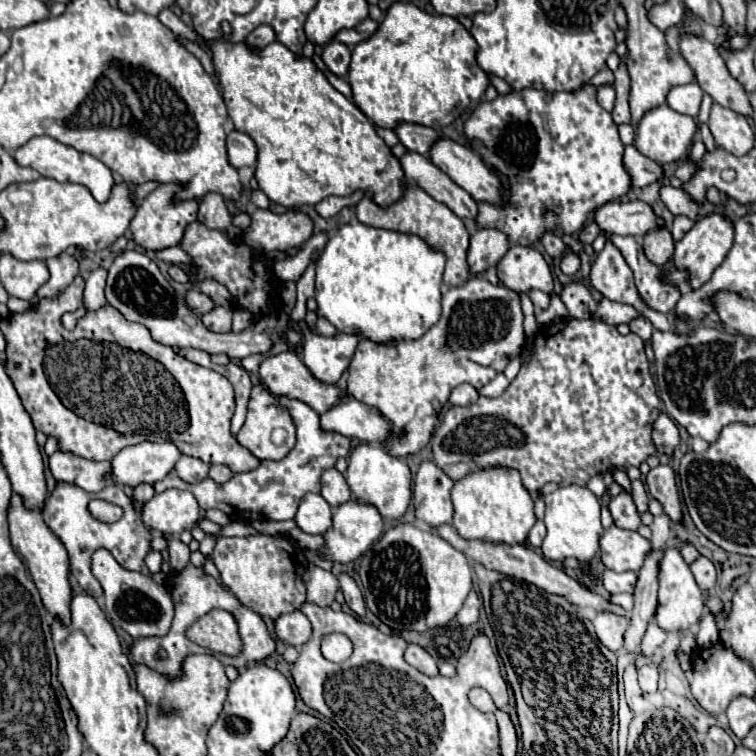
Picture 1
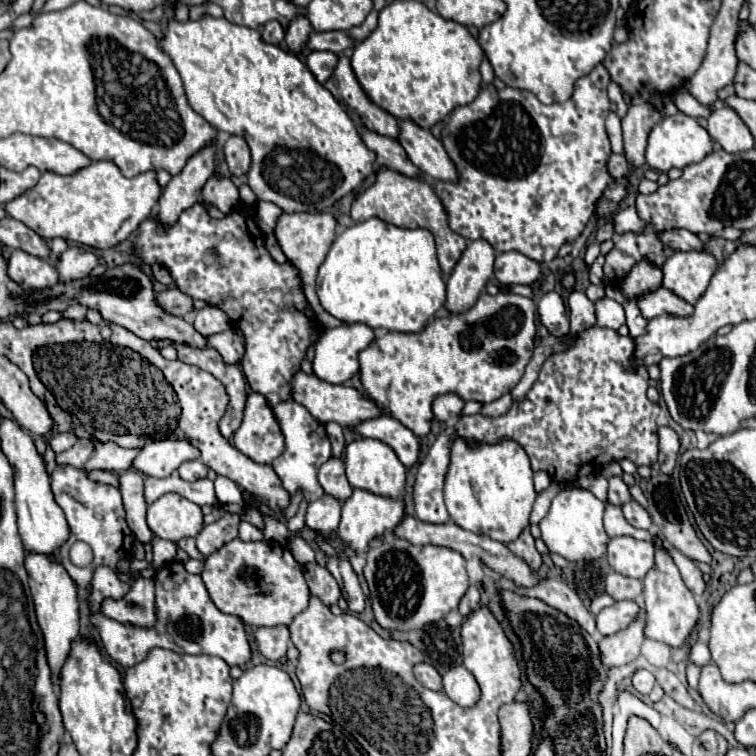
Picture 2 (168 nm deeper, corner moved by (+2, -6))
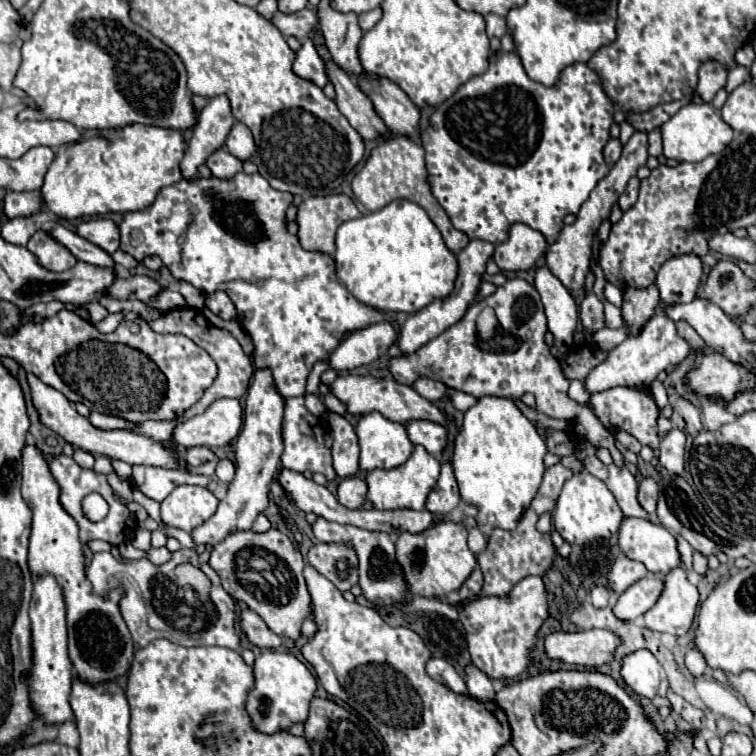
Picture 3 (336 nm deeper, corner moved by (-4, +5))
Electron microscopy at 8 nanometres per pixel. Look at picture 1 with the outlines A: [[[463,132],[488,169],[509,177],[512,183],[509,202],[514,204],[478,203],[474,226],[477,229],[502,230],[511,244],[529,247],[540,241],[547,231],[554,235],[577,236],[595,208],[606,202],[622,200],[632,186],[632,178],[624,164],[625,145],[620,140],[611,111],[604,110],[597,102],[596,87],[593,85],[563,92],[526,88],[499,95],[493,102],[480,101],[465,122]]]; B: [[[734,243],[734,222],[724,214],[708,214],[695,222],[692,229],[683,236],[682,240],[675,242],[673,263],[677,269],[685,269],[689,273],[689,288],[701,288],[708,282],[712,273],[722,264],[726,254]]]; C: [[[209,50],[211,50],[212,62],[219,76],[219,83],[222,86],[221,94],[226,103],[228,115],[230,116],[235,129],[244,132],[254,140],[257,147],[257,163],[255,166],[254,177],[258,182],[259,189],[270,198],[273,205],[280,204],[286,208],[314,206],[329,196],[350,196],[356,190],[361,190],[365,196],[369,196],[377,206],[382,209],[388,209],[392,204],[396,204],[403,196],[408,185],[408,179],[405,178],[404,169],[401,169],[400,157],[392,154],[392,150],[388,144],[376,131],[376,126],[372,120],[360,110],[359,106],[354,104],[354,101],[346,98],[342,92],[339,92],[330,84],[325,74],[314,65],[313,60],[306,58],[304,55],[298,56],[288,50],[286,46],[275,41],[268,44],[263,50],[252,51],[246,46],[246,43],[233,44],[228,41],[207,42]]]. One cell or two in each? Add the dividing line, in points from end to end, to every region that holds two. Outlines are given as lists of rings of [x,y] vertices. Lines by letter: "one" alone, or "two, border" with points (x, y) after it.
A: one
B: one
C: one

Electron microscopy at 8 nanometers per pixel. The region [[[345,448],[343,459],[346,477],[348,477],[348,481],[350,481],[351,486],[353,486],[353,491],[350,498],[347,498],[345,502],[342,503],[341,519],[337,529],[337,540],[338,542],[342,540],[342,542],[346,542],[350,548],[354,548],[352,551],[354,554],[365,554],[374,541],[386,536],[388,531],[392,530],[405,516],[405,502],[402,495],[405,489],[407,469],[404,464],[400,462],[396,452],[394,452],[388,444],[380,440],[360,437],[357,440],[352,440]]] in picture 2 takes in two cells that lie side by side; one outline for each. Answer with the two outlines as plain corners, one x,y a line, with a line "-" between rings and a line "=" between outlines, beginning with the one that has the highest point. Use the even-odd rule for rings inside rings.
360,437
352,440
345,448
343,459
346,477
353,489
361,488
361,490
390,498
399,498
404,494
407,469
388,444
374,438
=
355,488
342,503
341,519
337,529
338,542
346,542
350,548
354,548
352,552
354,554
365,554
368,551
369,546
378,538
382,538
388,534
388,531
392,530
401,522
405,516
404,512
404,498
390,498
389,496
380,496
370,491
361,490
361,488

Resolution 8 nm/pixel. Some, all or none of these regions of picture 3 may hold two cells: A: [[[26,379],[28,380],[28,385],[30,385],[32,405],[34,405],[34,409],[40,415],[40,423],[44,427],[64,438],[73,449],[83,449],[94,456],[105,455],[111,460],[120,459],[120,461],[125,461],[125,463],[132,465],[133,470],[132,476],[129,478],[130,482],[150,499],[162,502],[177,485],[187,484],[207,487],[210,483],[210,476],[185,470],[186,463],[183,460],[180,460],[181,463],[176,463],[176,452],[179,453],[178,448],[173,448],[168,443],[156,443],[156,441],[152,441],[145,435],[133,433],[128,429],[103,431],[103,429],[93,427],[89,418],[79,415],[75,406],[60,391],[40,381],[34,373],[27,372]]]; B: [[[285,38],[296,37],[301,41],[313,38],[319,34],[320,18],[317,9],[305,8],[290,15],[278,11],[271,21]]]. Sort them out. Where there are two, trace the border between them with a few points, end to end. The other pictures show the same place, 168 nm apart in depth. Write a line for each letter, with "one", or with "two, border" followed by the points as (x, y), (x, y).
A: two, border (133, 466), (143, 464), (167, 468), (180, 467), (184, 469)
B: one

